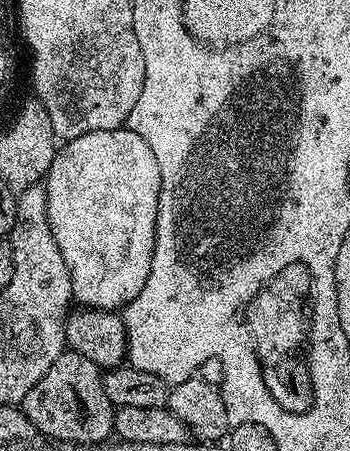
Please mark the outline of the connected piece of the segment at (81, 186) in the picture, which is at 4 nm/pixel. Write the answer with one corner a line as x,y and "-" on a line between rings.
128,127
117,132
113,129
88,131
88,135
74,137
55,152
52,167
44,178
44,188
48,223
56,238
56,247
60,247
60,255
64,255
64,263
70,269
74,301
88,309
125,309
129,301
144,291
152,263
160,199
160,167
156,155
152,155
152,147

